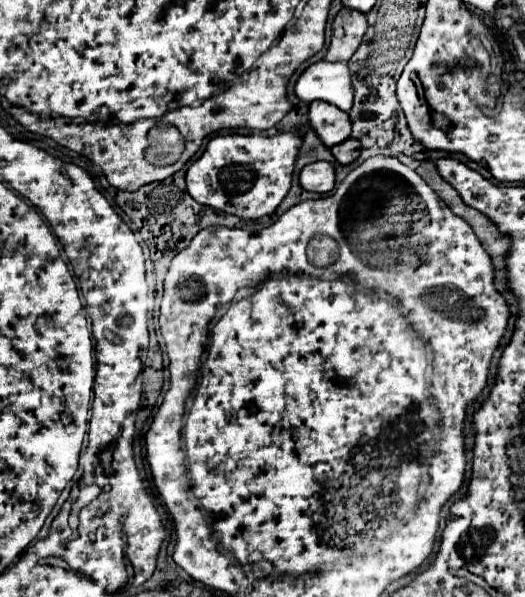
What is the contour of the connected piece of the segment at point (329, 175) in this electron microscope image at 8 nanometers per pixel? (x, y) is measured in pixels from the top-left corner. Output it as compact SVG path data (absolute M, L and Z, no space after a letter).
M317 161L303 167L299 175L301 187L315 193L329 193L335 187L335 169L329 161Z

